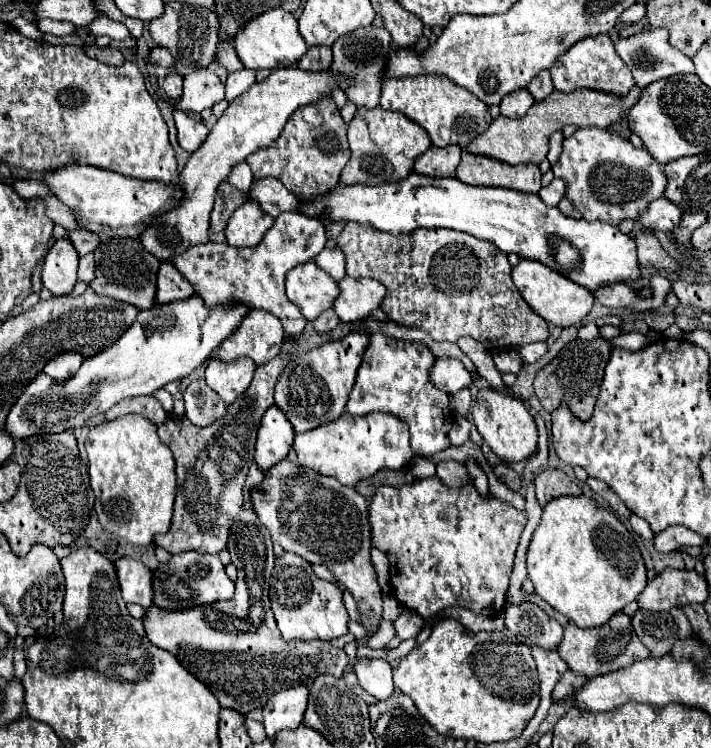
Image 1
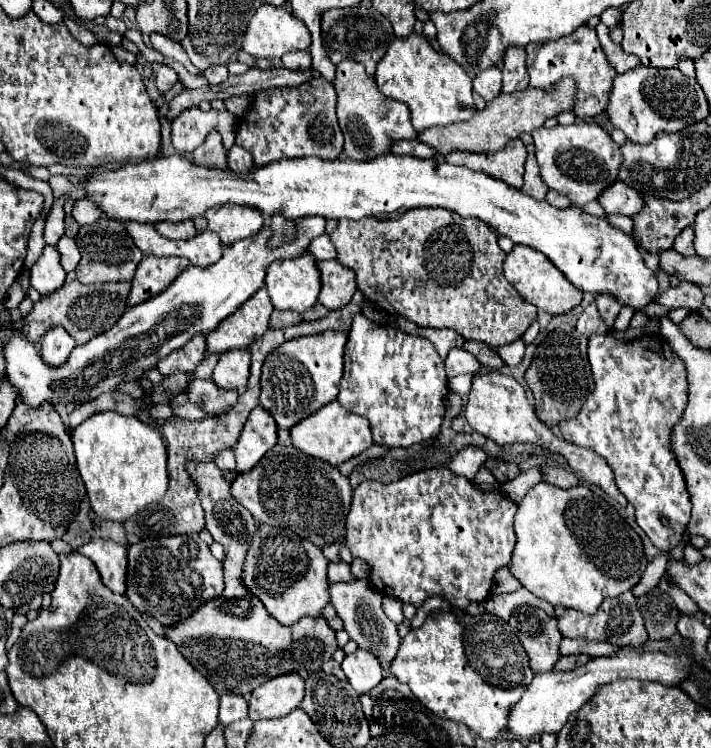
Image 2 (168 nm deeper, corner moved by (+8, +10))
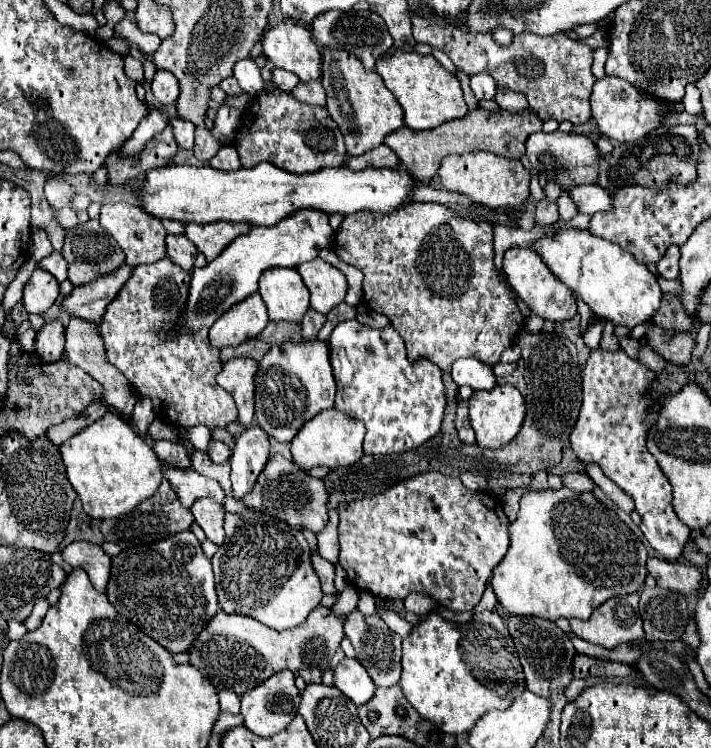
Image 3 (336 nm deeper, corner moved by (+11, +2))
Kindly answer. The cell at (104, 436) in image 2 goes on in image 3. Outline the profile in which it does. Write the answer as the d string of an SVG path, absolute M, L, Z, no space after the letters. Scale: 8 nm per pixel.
M107 413L65 441L61 445L61 457L67 465L67 479L81 497L85 513L95 519L131 513L139 503L157 493L163 479L161 461L153 447L117 413Z

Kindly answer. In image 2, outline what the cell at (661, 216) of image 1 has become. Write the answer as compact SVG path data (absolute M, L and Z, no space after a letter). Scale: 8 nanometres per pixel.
M616 181L616 185L608 185L604 193L600 193L602 209L610 213L620 213L620 215L634 215L644 207L644 201L636 189L630 189L622 181Z

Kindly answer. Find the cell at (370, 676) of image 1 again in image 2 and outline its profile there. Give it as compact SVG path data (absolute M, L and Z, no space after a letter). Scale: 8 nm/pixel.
M356 649L354 653L346 655L342 661L342 671L348 677L348 683L360 695L374 689L384 677L380 661L376 661L376 657L364 649Z

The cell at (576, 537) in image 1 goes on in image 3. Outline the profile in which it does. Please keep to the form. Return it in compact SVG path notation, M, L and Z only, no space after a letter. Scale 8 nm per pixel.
M545 489L545 491L527 491L523 497L521 497L521 509L519 509L519 515L517 519L511 523L509 527L509 535L511 535L511 545L509 545L509 551L507 555L503 557L501 565L497 565L497 569L493 569L493 575L491 575L491 585L495 589L495 595L499 599L499 603L513 615L535 615L535 617L543 617L543 619L549 619L549 621L555 621L559 617L565 617L565 619L573 619L573 617L579 617L579 619L589 619L589 615L593 613L595 607L599 607L603 601L611 599L611 597L617 597L617 595L629 595L629 593L635 593L639 591L639 587L645 583L645 577L647 577L647 549L645 545L633 535L633 531L617 517L615 511L607 509L603 503L599 503L591 493L581 493L581 495L575 495L571 489Z

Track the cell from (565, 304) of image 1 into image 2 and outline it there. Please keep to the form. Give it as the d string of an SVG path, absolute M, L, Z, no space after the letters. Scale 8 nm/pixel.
M514 245L514 249L506 255L504 277L516 287L516 291L526 301L530 301L532 305L536 305L538 309L542 309L550 315L568 313L570 309L580 305L582 295L584 295L580 289L576 289L572 283L568 283L568 279L564 279L562 273L540 251L526 247L526 245Z

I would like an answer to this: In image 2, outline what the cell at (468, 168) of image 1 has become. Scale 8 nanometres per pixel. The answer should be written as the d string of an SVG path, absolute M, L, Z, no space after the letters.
M512 139L504 149L492 153L470 153L470 151L452 151L444 157L450 165L462 165L472 171L492 175L494 179L504 181L506 185L520 189L526 161L526 147L520 139Z

